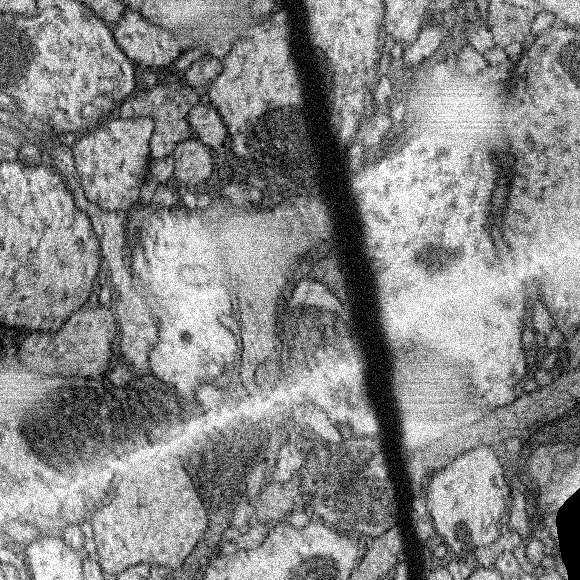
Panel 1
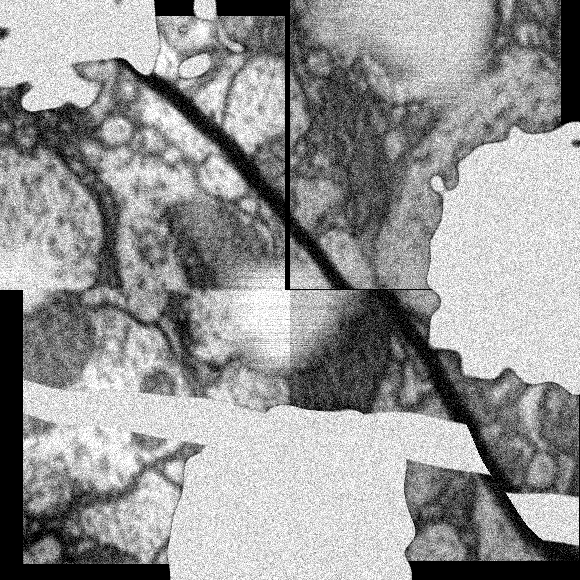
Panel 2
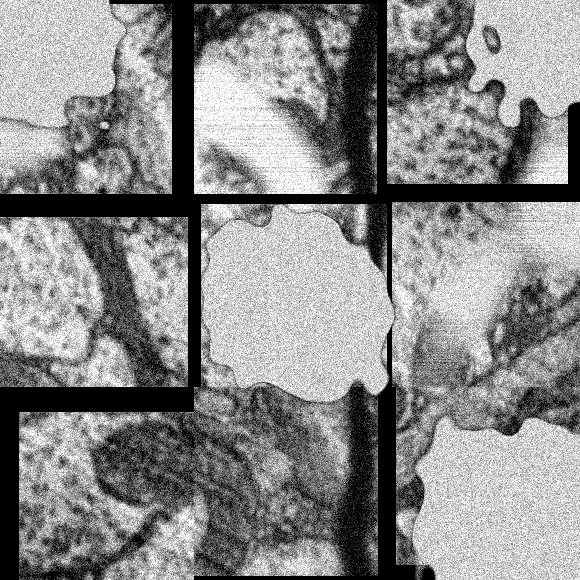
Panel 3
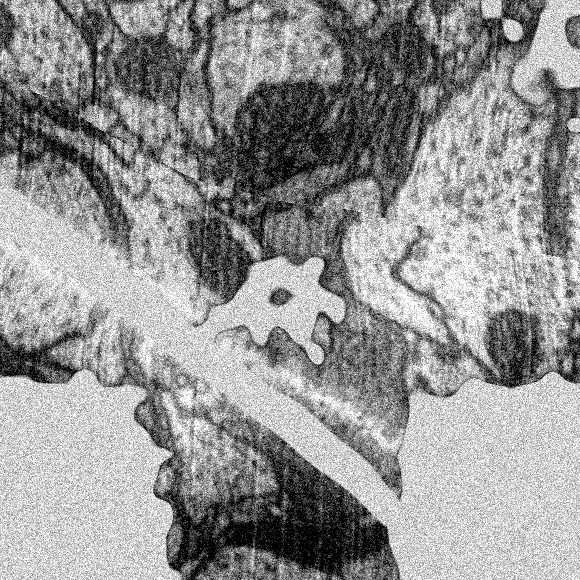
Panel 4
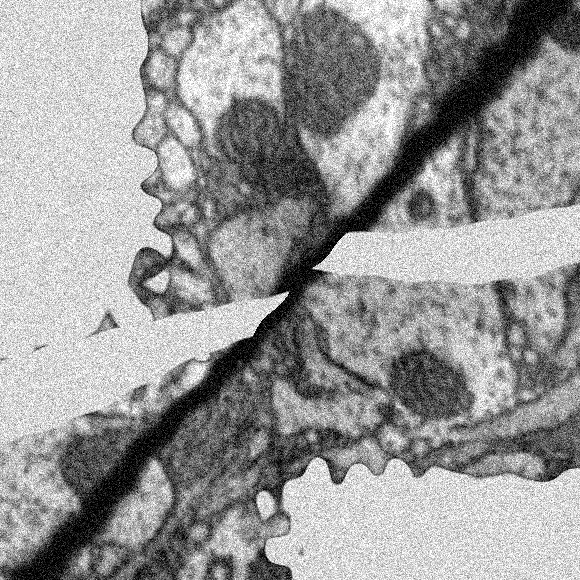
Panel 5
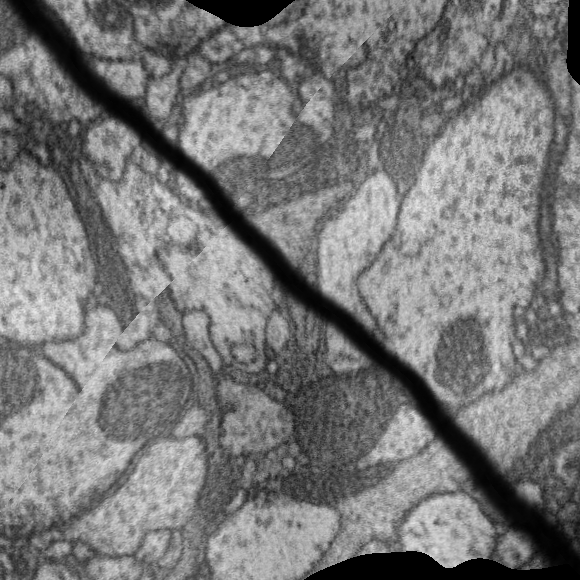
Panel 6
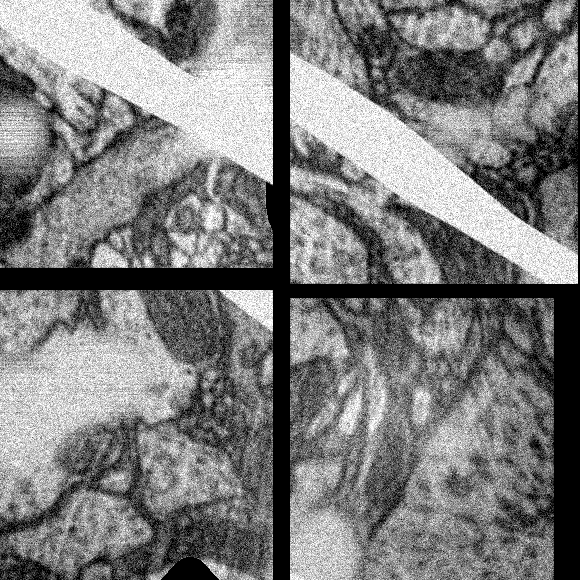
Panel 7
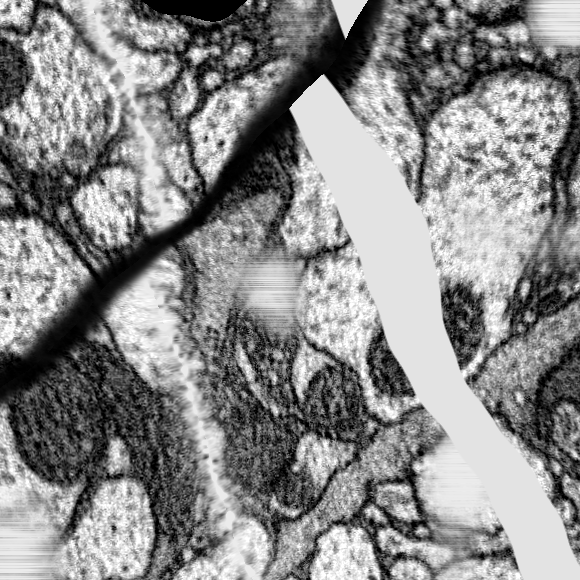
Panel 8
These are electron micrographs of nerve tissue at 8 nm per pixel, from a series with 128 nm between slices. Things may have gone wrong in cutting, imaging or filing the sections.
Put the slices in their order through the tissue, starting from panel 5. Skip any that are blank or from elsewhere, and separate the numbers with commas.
5, 1, 8, 3, 6, 4, 7, 2

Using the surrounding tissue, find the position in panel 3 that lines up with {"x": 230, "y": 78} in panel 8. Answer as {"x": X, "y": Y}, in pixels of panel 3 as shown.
{"x": 218, "y": 25}

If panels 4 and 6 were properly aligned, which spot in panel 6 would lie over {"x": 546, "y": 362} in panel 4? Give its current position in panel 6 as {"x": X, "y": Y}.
{"x": 495, "y": 363}

